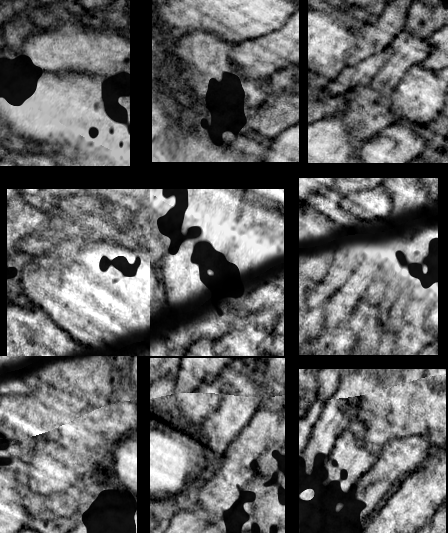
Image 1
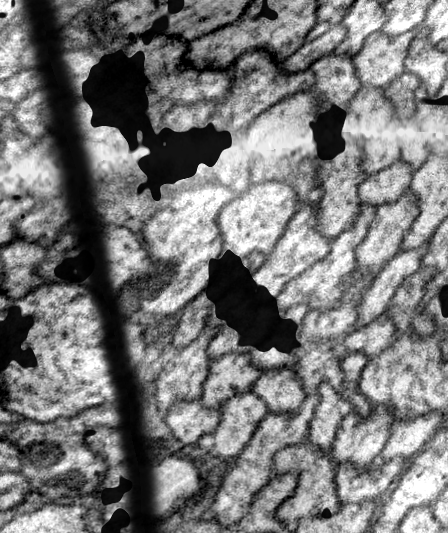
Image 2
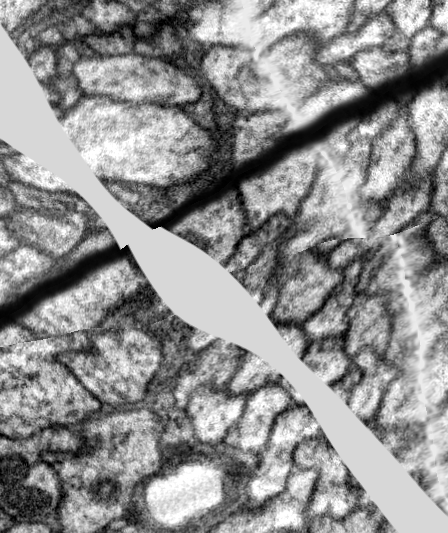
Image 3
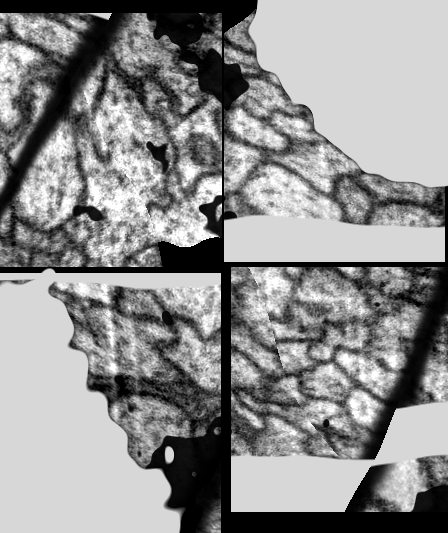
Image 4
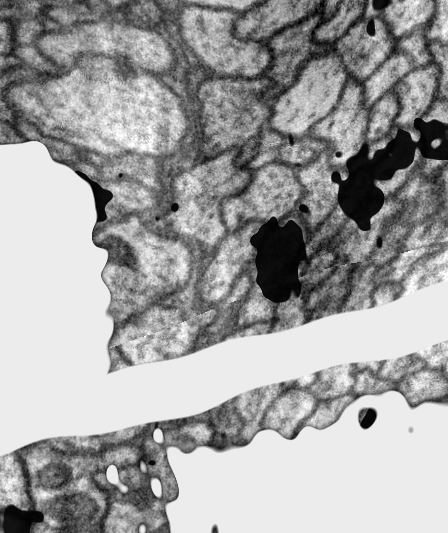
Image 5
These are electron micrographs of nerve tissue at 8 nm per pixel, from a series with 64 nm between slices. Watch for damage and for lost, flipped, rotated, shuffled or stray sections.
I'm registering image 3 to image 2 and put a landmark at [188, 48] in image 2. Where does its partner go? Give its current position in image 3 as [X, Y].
[242, 63]

